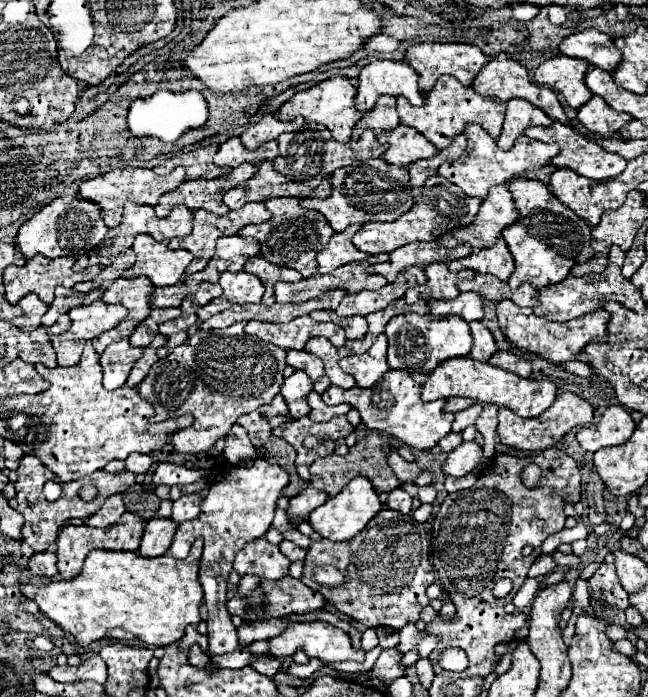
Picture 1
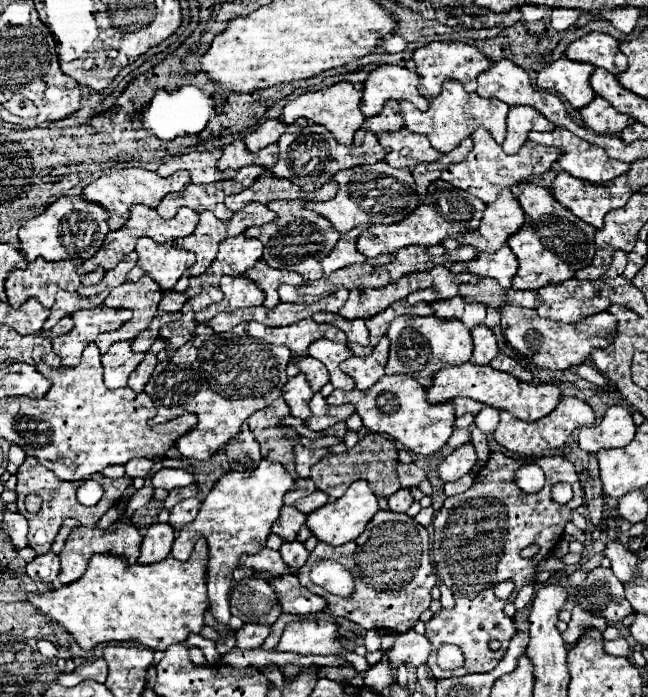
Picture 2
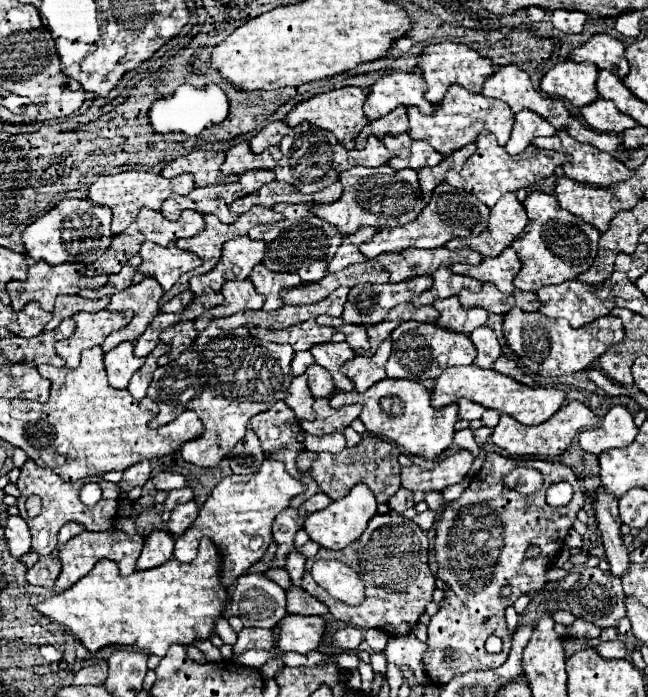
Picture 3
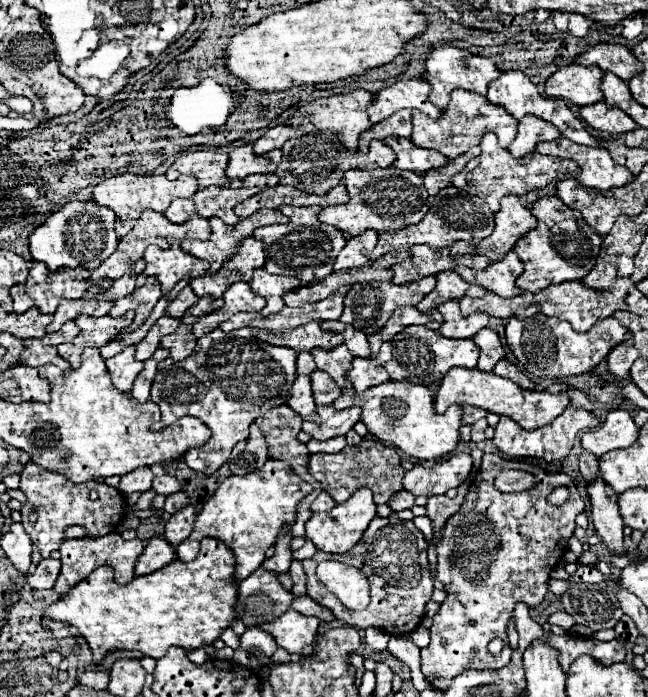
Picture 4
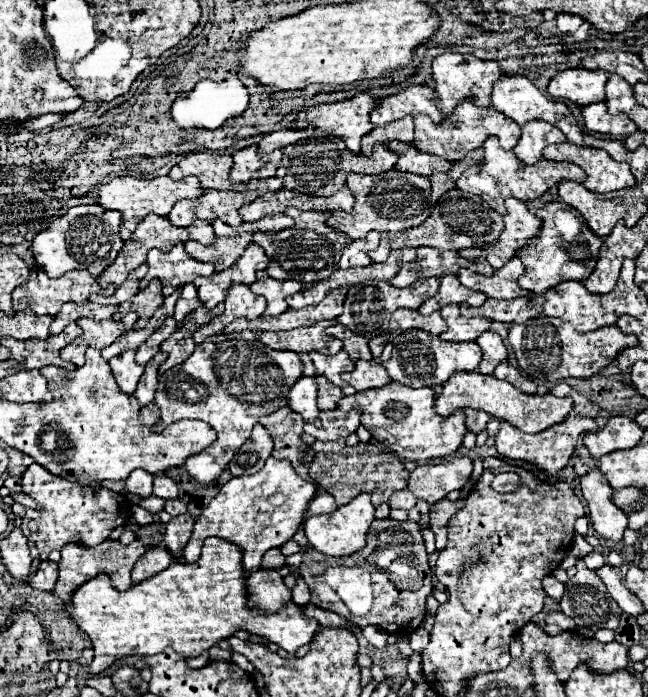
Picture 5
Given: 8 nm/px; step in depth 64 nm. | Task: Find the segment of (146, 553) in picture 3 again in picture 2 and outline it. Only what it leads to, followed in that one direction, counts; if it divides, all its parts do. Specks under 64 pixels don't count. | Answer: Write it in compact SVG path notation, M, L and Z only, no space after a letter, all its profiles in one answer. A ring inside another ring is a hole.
M156 522L152 526L146 528L144 532L144 540L142 540L142 550L140 550L140 564L152 564L152 562L160 562L170 554L172 542L174 542L174 528L164 524L164 522Z

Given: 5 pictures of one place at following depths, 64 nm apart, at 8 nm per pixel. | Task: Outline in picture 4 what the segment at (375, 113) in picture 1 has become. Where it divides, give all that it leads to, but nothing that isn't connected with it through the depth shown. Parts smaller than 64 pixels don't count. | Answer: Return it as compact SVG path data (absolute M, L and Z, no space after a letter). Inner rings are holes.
M400 110L400 112L392 114L392 116L388 116L386 120L374 124L372 128L364 130L360 134L360 146L358 146L358 150L366 152L370 140L374 140L374 138L376 140L384 140L388 136L404 136L404 138L410 138L410 134L412 134L410 112L408 110Z

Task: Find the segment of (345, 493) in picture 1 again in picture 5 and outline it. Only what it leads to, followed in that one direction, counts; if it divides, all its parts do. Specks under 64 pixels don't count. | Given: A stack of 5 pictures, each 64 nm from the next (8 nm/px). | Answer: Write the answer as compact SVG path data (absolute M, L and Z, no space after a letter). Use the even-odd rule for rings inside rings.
M362 492L352 502L344 504L344 506L338 506L332 514L310 516L304 522L304 532L306 532L308 542L312 544L312 548L316 548L318 552L328 554L328 556L348 556L356 550L364 548L366 532L368 532L372 520L374 520L374 506L370 502L370 494Z

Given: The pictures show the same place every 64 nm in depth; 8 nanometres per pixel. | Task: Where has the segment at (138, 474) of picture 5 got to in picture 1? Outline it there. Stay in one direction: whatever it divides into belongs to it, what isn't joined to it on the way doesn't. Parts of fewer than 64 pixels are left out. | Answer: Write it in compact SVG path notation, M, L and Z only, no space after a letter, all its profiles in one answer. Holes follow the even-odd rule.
M132 454L126 458L126 470L140 474L140 472L148 472L148 468L152 466L152 458L150 454Z

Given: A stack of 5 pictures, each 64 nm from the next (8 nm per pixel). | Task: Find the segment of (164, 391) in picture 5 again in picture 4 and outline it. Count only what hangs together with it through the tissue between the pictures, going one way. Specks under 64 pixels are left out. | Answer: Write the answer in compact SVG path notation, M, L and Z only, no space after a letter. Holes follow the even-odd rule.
M216 328L214 334L204 336L196 344L192 356L188 356L184 362L176 364L176 366L178 368L174 368L170 372L158 372L154 382L152 382L150 400L156 402L160 406L160 412L162 412L162 418L158 422L154 422L152 428L160 430L162 426L172 424L176 418L180 418L184 414L200 418L212 430L212 438L202 448L188 450L184 454L184 462L192 470L208 474L208 476L212 472L216 472L230 458L230 452L232 452L236 442L248 438L248 426L258 416L266 414L274 406L286 404L288 390L290 390L292 382L296 380L296 352L288 346L272 346L272 344L264 344L262 340L256 340L256 336L252 334L250 328L232 330L228 334L222 332L220 328Z

